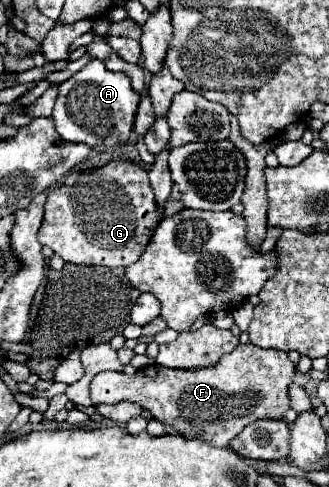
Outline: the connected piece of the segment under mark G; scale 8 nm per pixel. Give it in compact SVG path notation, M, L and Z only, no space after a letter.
M115 159L103 167L73 171L67 177L63 177L63 183L59 187L49 189L45 203L45 217L37 237L41 245L51 247L67 263L127 267L141 257L157 225L159 225L159 209L153 187L149 185L147 171L143 169L143 165L131 159Z

